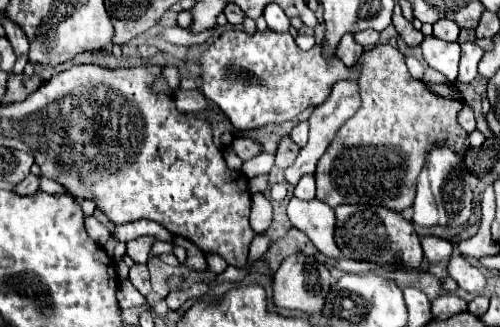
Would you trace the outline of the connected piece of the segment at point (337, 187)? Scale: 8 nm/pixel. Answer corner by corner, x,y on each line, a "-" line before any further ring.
385,44
359,58
361,108
335,134
317,164
317,198
331,208
339,204
373,204
393,212
413,206
415,182
431,146
447,146
463,156
467,134
457,122
461,100
433,94
421,80
411,78
403,54

